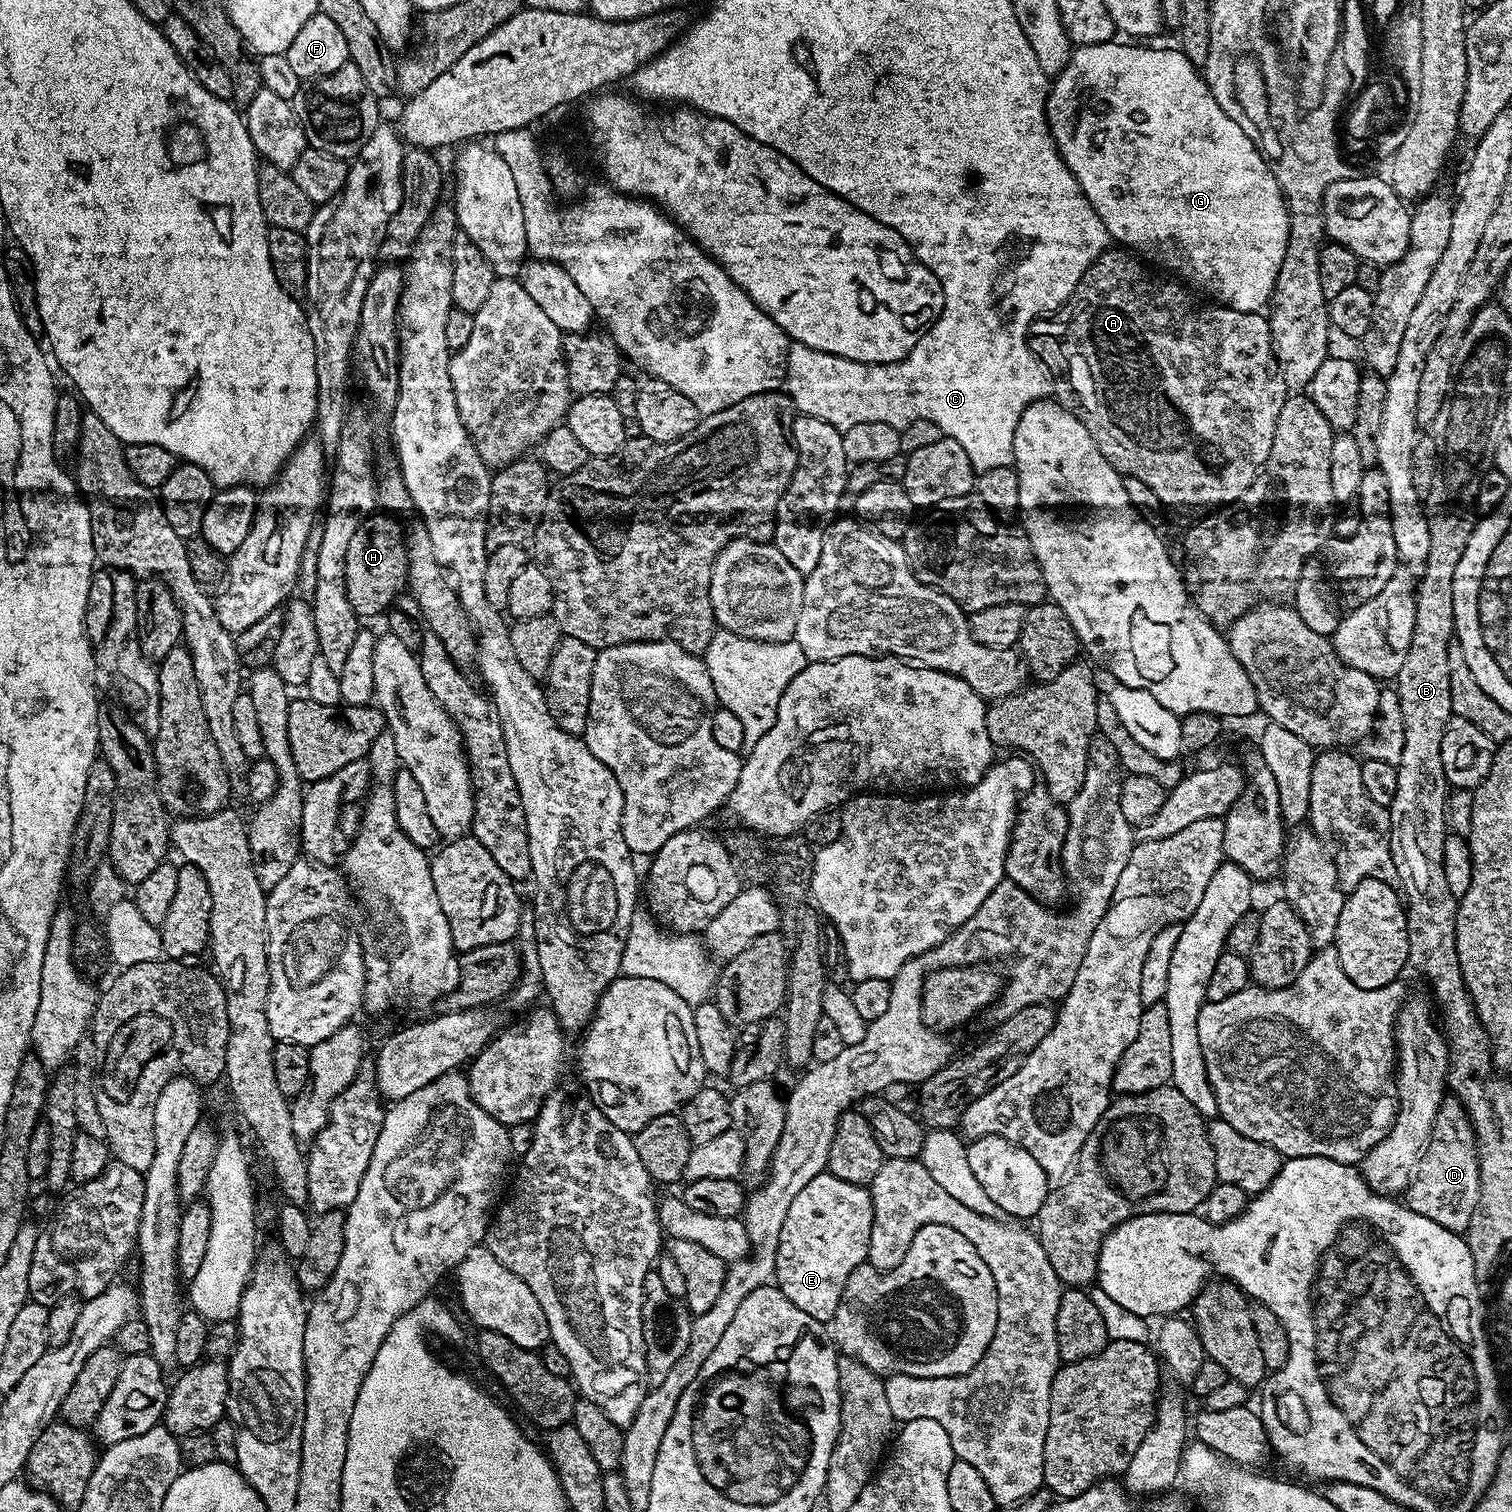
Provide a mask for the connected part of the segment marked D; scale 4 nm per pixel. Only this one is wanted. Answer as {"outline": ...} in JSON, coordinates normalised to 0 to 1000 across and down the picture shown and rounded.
{"outline":[[[963,726],[956,727],[952,732],[952,735],[950,737],[950,741],[947,745],[947,752],[944,754],[942,765],[939,767],[937,778],[931,784],[930,798],[933,800],[940,803],[940,806],[946,806],[946,808],[951,808],[951,811],[956,811],[956,813],[968,815],[972,808],[974,808],[974,804],[978,798],[978,789],[979,765],[976,758],[976,747],[974,745],[969,731]]]}

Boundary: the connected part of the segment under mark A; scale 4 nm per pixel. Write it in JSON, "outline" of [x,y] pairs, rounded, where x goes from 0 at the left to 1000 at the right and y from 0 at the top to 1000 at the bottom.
{"outline":[[[737,165],[729,167],[720,177],[718,181],[716,181],[710,194],[704,201],[701,202],[692,210],[683,212],[682,219],[685,222],[681,225],[683,232],[696,247],[700,259],[702,257],[701,262],[700,259],[700,267],[704,270],[708,270],[710,274],[718,282],[718,284],[721,284],[721,290],[724,290],[731,306],[734,306],[734,308],[737,308],[741,315],[753,316],[758,319],[758,321],[761,321],[761,324],[766,327],[766,329],[772,337],[799,335],[801,337],[802,335],[815,333],[829,319],[837,303],[840,303],[840,295],[843,295],[843,284],[845,282],[845,274],[848,274],[848,269],[853,261],[852,254],[847,245],[844,231],[842,229],[839,210],[833,206],[822,206],[810,204],[806,200],[800,200],[777,185],[769,185],[769,183],[764,183],[761,180],[763,178],[755,174],[751,169],[743,165],[738,166],[741,167]]]}

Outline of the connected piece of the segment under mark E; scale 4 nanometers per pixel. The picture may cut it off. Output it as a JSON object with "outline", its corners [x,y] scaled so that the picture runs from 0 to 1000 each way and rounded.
{"outline":[[[546,774],[537,780],[525,792],[522,801],[520,803],[520,808],[517,808],[517,819],[515,819],[515,829],[513,830],[513,849],[517,856],[528,864],[536,872],[548,874],[552,871],[558,859],[558,851],[562,843],[572,835],[574,832],[575,816],[577,815],[577,789],[572,784],[565,782],[557,782],[557,779]]]}

